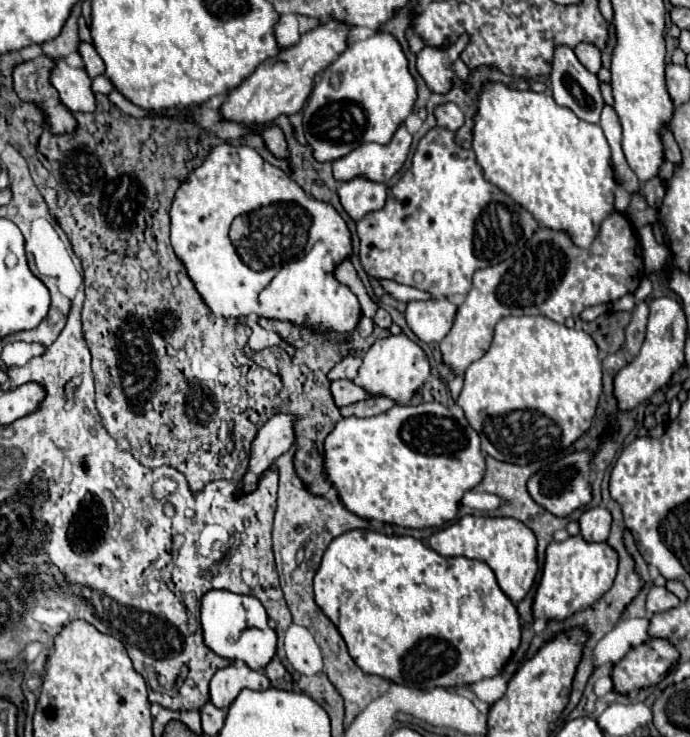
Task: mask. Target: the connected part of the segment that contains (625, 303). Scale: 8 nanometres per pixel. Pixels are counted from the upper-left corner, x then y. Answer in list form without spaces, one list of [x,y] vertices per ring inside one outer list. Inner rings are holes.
[[[627,294],[611,303],[613,311],[632,311],[636,306],[636,300],[633,294]]]

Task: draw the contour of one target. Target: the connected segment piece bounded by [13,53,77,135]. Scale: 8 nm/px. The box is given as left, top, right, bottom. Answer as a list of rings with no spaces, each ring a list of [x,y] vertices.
[[[43,53],[31,61],[19,63],[13,67],[13,89],[21,97],[21,101],[29,101],[43,111],[45,123],[49,125],[49,131],[53,135],[75,133],[77,119],[63,105],[57,89],[53,89],[49,81],[51,71],[53,59]]]

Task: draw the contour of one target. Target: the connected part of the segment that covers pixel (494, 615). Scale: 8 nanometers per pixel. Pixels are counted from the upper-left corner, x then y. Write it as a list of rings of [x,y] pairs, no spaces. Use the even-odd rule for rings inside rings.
[[[355,529],[335,537],[327,547],[323,561],[315,573],[315,601],[317,601],[317,607],[333,621],[333,625],[337,625],[337,631],[347,643],[349,655],[365,673],[379,675],[399,685],[417,685],[417,689],[435,689],[435,687],[453,687],[453,685],[463,687],[463,685],[473,685],[477,681],[483,681],[487,677],[495,677],[503,671],[503,667],[507,665],[507,661],[511,659],[511,655],[515,653],[521,641],[519,613],[515,605],[509,601],[509,597],[497,585],[495,573],[489,569],[489,565],[467,557],[443,557],[413,537],[397,537],[397,535],[389,537],[385,533],[367,531],[367,529]]]

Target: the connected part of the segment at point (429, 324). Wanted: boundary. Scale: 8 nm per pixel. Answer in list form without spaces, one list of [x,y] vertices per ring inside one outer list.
[[[449,299],[411,301],[405,309],[405,321],[423,343],[439,343],[449,333],[455,313],[457,307]]]

